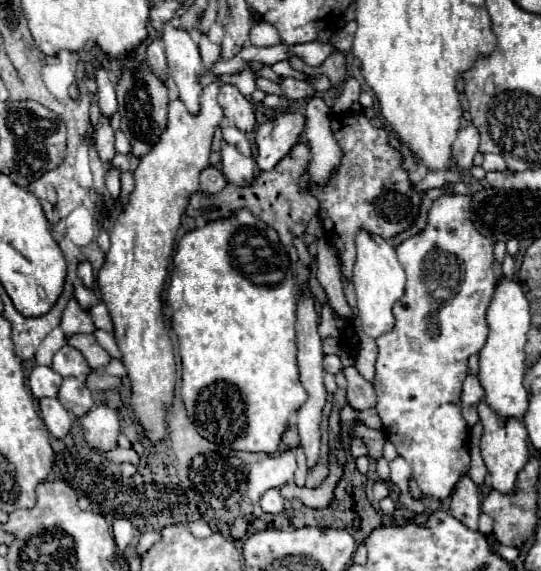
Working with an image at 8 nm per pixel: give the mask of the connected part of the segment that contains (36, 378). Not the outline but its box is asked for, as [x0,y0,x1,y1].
[28,366,64,398]

